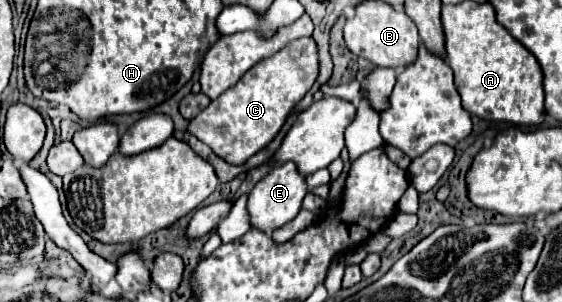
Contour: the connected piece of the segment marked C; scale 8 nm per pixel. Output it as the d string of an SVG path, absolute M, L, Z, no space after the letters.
M298 38L290 44L286 44L282 50L278 50L274 56L264 58L256 66L252 66L232 88L228 88L224 94L220 94L216 100L210 102L206 110L202 110L190 124L188 132L194 134L200 142L208 144L216 156L226 160L228 164L242 166L248 158L252 158L258 150L266 148L274 136L284 126L288 114L292 108L306 96L306 92L312 88L314 80L318 76L318 50L312 38Z

